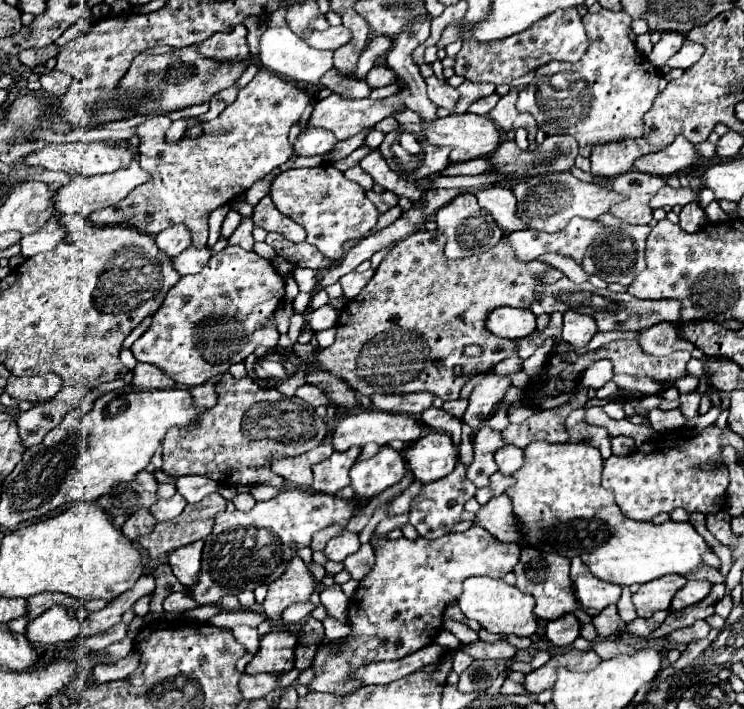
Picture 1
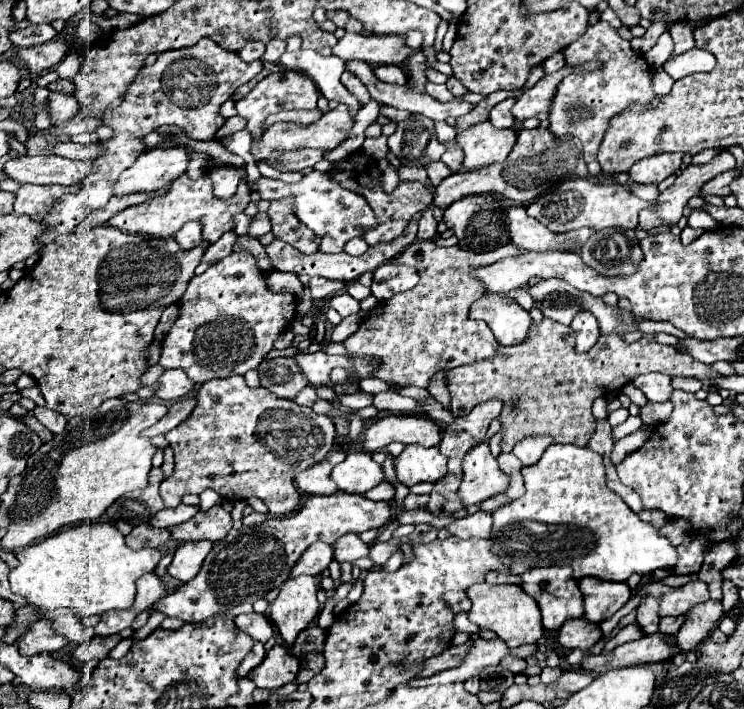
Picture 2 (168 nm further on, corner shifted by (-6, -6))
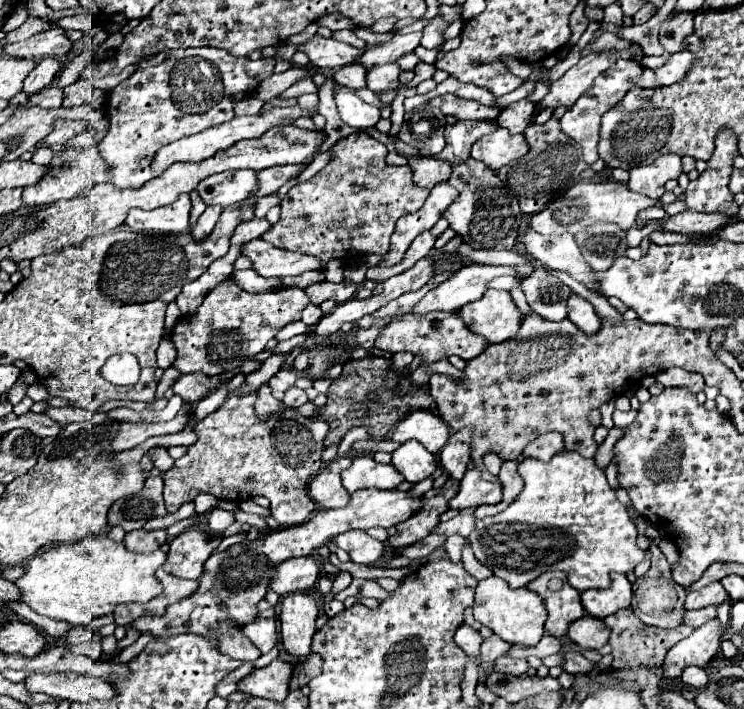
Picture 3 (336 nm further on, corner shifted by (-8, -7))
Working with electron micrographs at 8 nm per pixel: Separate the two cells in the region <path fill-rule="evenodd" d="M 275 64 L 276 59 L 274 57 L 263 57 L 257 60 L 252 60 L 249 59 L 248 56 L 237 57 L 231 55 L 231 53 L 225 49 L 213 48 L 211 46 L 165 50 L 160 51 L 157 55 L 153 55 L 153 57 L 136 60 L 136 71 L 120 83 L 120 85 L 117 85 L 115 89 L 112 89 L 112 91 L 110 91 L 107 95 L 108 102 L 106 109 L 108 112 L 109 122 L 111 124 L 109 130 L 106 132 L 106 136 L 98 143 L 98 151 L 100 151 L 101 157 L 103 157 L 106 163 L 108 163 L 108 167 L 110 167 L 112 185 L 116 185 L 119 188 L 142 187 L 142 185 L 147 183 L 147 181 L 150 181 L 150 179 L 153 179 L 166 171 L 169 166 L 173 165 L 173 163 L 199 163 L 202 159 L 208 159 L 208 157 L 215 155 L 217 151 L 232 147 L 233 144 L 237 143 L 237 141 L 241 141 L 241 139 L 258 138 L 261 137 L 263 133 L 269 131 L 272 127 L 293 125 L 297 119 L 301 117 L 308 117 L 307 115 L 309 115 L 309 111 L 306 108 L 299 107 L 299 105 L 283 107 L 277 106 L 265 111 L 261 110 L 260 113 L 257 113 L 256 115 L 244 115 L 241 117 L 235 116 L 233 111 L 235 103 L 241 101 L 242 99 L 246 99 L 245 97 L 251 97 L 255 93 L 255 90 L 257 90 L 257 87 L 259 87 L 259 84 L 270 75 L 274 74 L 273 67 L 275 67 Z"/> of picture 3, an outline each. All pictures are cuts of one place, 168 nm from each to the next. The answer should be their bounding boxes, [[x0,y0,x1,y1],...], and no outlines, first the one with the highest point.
[[98,46,275,188],[152,106,309,176]]

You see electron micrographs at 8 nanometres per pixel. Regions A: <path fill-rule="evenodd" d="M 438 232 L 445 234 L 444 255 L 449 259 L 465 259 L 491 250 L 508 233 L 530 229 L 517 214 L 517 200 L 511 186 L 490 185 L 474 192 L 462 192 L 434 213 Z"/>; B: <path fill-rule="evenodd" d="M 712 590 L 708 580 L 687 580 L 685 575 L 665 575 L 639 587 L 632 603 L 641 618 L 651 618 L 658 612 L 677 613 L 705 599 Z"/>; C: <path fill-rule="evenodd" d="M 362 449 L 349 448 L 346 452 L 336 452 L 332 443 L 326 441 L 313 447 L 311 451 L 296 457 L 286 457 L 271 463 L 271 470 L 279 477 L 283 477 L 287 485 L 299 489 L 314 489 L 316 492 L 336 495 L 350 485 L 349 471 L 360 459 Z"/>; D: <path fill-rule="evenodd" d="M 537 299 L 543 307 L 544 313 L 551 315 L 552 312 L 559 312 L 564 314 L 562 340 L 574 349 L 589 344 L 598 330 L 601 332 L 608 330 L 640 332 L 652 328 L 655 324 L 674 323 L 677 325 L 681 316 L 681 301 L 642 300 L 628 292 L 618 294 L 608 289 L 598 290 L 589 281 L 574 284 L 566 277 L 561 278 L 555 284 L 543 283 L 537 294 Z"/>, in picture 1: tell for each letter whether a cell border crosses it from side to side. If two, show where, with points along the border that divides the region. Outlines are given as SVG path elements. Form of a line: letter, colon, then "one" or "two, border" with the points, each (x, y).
A: two, border (474, 192), (478, 204), (489, 212), (505, 233)
B: two, border (688, 581), (674, 594), (669, 604), (669, 610)
C: two, border (333, 450), (328, 457), (317, 462), (311, 468), (313, 474), (312, 488)
D: two, border (564, 315), (569, 309), (585, 313), (594, 320), (598, 329)

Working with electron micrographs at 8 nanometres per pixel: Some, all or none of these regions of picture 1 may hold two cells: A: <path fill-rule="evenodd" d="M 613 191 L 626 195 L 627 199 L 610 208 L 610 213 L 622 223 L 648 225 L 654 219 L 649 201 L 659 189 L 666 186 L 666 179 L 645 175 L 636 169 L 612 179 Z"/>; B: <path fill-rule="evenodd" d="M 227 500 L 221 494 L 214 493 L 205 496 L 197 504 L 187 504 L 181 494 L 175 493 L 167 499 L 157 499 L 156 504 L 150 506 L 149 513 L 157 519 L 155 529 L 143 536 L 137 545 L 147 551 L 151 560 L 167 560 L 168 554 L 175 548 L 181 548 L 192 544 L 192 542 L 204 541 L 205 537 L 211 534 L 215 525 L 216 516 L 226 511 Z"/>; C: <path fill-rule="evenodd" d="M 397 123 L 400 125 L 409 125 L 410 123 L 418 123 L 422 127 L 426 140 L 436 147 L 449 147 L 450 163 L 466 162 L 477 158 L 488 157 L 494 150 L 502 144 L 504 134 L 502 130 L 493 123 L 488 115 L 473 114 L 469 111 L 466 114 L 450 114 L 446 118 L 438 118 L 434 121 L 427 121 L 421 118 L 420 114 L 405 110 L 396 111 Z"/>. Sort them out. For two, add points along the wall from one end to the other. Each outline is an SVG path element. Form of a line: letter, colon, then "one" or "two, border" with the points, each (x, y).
A: one
B: two, border (187, 504), (178, 515), (171, 519), (157, 521)
C: one

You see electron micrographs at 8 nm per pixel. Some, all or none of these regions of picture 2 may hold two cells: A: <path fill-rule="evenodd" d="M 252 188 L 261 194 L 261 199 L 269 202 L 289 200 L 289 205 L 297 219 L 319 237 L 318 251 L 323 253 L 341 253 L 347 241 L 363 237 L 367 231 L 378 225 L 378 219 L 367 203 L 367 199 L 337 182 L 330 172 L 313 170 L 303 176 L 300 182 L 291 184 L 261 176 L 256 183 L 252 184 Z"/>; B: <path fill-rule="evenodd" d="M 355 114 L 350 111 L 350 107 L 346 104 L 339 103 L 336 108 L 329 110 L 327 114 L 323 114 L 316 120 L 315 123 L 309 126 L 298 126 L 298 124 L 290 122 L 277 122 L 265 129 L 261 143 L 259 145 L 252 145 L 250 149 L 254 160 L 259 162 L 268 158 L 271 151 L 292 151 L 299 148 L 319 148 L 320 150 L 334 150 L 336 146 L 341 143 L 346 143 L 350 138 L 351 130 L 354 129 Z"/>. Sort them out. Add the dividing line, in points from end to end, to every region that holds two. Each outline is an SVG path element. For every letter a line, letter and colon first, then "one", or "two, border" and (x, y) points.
A: one
B: one

